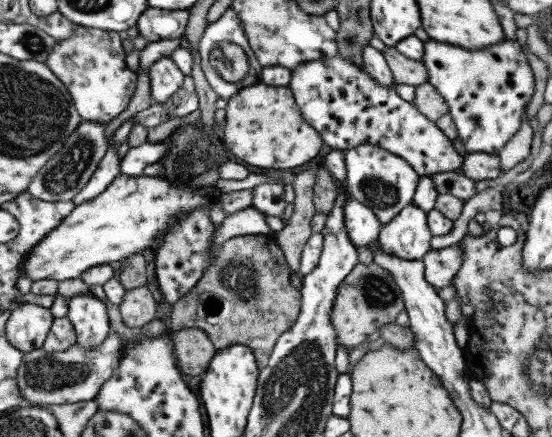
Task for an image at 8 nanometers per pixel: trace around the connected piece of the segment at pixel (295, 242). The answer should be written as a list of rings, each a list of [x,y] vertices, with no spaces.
[[[307,169],[295,175],[292,180],[294,190],[293,211],[283,229],[273,233],[276,246],[280,248],[284,260],[292,271],[297,271],[304,242],[312,233],[310,222],[316,213],[312,203],[312,186],[316,169]]]

